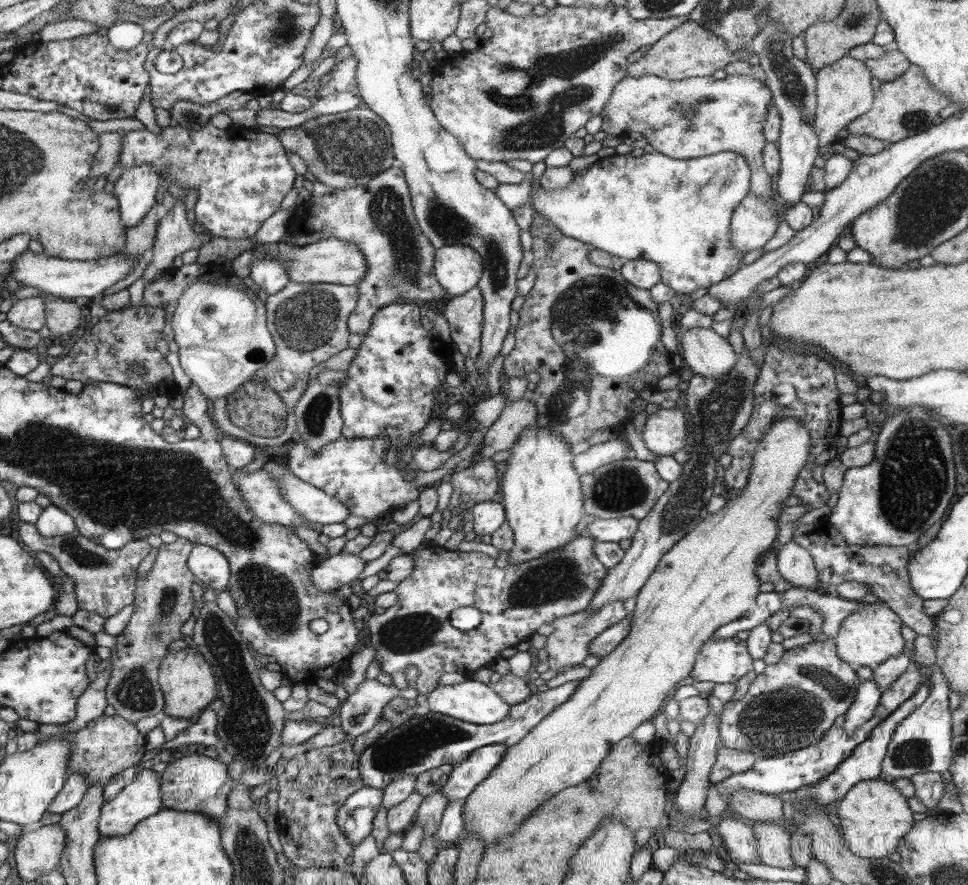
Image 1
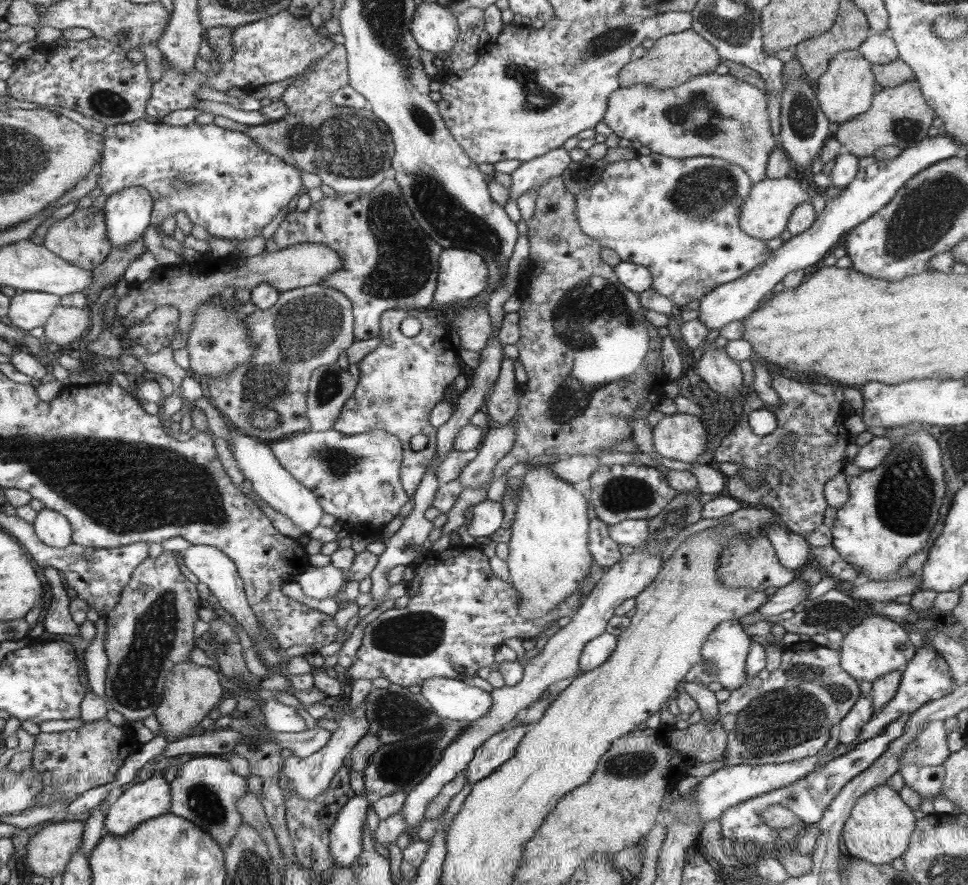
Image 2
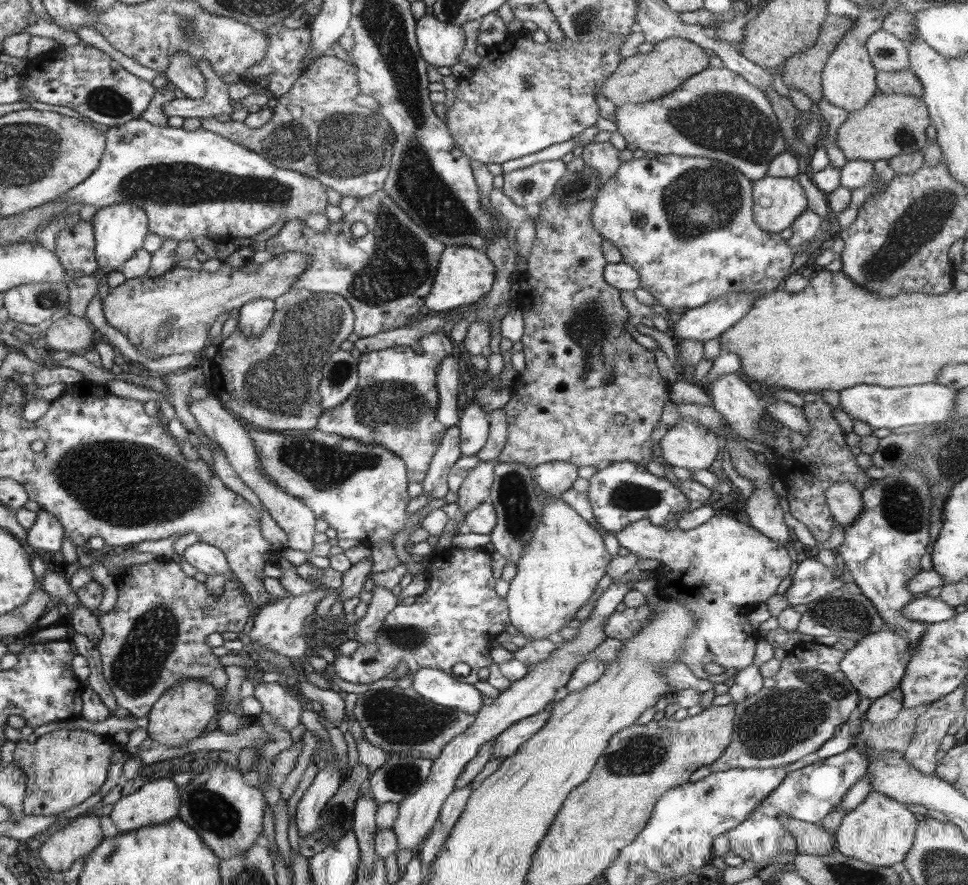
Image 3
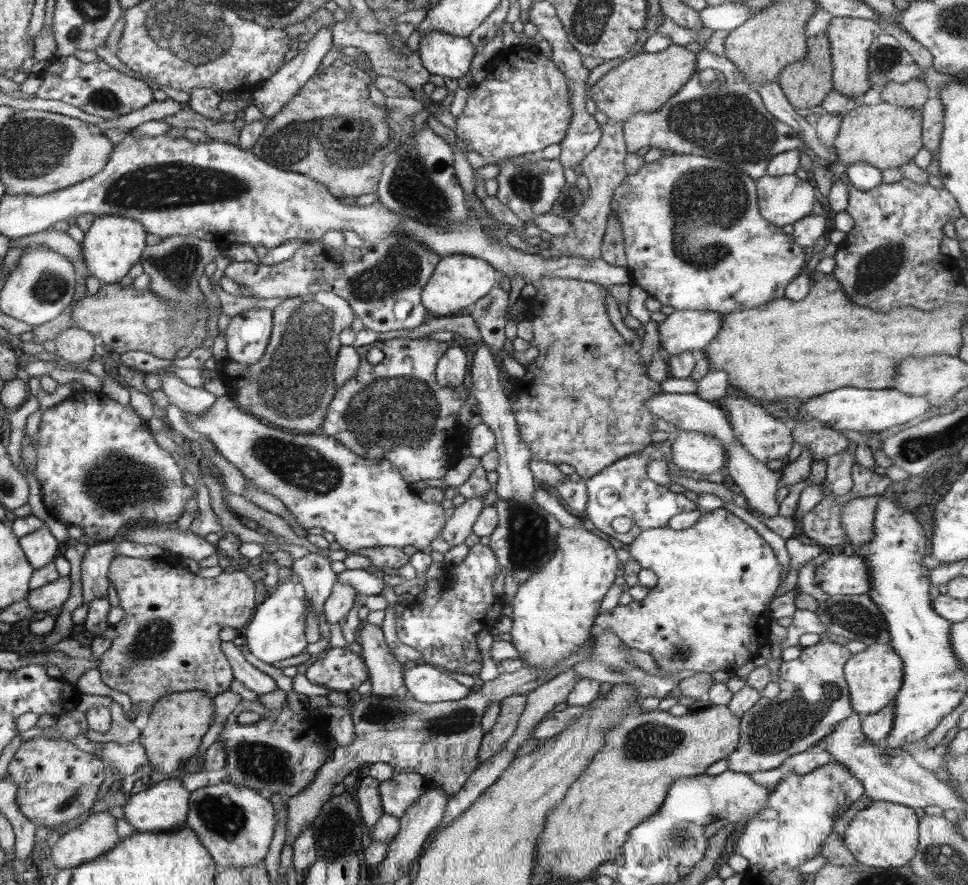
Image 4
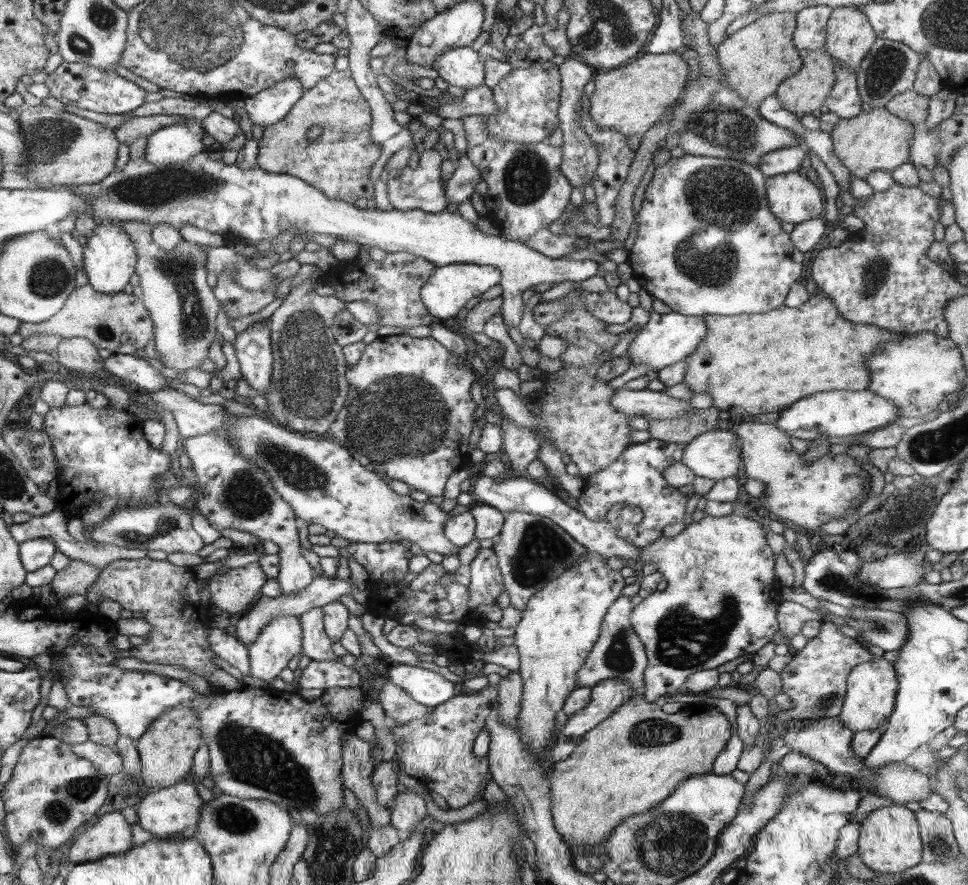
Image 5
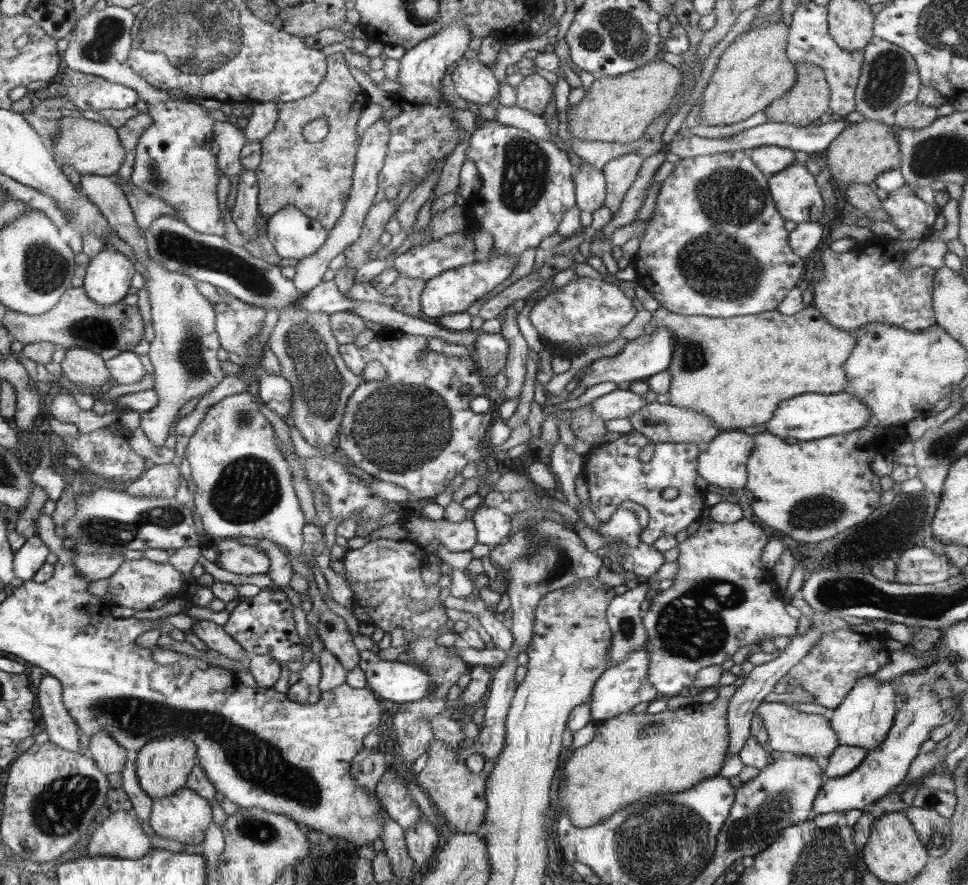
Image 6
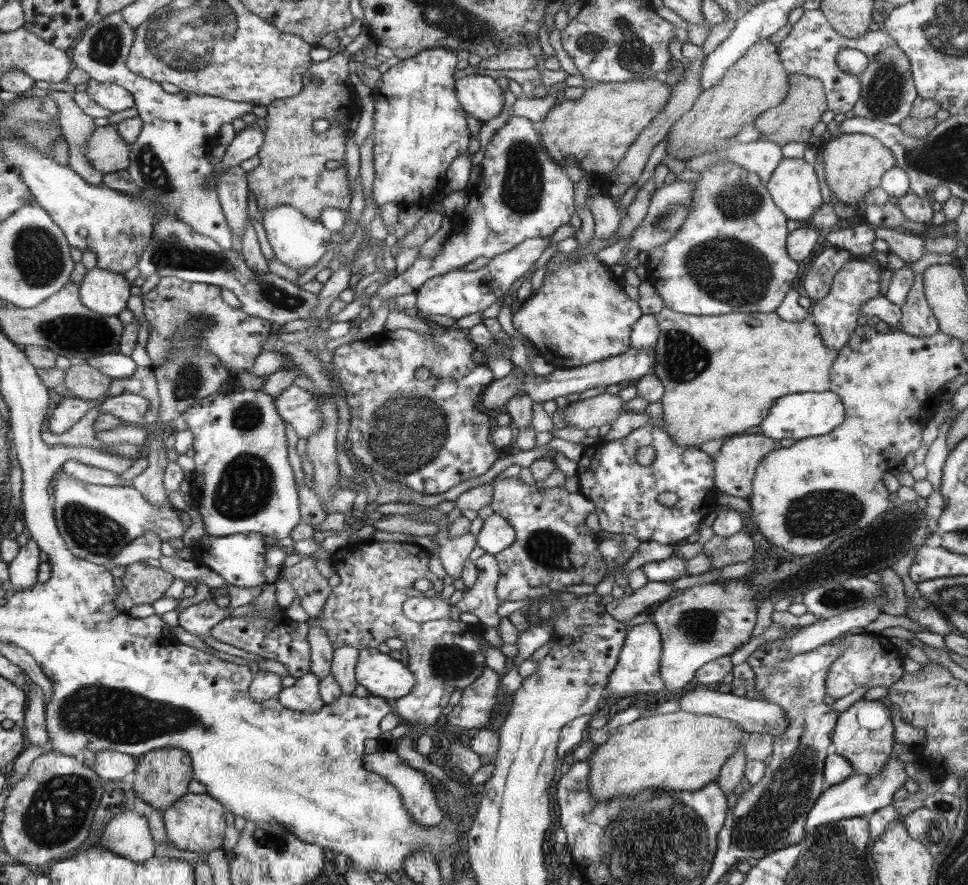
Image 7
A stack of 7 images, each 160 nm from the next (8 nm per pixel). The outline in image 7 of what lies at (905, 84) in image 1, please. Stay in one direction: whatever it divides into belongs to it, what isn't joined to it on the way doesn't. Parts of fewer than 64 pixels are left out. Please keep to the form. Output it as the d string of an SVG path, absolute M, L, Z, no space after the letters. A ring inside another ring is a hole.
M844 134L828 139L826 148L822 150L824 162L824 178L835 202L860 205L865 194L873 188L881 186L883 174L894 168L895 155L877 138L866 134Z

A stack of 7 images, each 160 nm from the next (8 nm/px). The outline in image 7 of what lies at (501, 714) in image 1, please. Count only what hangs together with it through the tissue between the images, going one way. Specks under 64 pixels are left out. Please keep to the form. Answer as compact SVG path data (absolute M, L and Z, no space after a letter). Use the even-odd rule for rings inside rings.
M377 648L359 651L355 679L374 696L385 699L406 696L413 690L416 676L402 662L382 654Z

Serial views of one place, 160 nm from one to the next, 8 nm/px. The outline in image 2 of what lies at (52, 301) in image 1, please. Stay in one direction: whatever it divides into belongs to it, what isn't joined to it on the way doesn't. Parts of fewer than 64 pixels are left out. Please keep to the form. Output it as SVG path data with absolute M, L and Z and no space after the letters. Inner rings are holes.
M57 306L48 322L43 324L44 337L50 345L68 346L90 328L90 315L88 310L77 307Z

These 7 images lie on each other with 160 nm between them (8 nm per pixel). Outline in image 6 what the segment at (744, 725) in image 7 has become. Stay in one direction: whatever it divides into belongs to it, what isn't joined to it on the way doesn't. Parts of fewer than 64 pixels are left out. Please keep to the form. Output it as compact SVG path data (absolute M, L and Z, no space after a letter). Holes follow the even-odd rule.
M762 701L757 707L755 715L762 719L775 755L781 752L792 752L792 754L811 756L815 759L818 756L828 758L829 754L832 754L833 748L839 745L829 716L804 714L783 702Z

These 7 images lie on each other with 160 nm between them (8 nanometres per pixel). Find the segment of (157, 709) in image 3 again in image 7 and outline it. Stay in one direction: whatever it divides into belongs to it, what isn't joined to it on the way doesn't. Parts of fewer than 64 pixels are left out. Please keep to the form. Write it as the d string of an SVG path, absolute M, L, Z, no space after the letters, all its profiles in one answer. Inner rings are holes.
M156 748L145 756L137 758L134 793L138 798L162 812L173 806L178 799L189 794L189 784L193 780L192 760L181 748Z

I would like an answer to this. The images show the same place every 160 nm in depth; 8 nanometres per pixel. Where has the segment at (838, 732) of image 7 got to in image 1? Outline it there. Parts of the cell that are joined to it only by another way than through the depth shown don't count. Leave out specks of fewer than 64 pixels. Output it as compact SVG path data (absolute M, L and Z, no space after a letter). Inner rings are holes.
M870 603L845 618L840 625L838 636L834 638L838 656L857 671L860 666L882 664L882 661L900 656L905 651L906 641L901 635L902 619L881 603Z

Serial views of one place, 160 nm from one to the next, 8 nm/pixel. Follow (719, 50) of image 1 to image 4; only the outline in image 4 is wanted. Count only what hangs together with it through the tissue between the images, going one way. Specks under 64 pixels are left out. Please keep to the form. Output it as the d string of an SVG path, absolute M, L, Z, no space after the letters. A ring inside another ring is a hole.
M674 43L662 52L640 52L635 57L624 60L605 75L602 75L591 88L591 99L596 103L596 109L606 114L609 122L625 122L639 112L660 111L695 74L696 61L696 53L686 49L684 45Z

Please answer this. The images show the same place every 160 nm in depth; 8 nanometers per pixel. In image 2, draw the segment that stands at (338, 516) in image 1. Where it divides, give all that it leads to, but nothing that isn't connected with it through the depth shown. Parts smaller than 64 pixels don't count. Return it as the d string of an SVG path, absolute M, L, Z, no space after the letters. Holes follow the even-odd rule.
M232 425L230 429L230 439L232 439L232 453L234 460L238 463L244 479L252 483L254 493L264 500L264 503L270 509L278 511L279 514L286 516L294 523L302 532L307 534L298 537L296 540L300 544L306 545L311 537L308 535L314 527L317 527L324 513L324 509L320 507L318 498L304 485L298 483L288 471L278 463L276 456L270 449L270 443L258 440L252 436L246 436L244 433L238 432Z

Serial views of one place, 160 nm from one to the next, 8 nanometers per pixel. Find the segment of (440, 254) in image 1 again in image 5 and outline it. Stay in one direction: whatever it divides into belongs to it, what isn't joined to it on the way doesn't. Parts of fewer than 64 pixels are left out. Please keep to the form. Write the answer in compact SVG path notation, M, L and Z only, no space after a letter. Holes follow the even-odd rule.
M449 264L437 267L432 278L422 288L422 300L429 312L439 319L453 318L466 306L470 298L496 286L500 282L500 271L499 268L480 264Z

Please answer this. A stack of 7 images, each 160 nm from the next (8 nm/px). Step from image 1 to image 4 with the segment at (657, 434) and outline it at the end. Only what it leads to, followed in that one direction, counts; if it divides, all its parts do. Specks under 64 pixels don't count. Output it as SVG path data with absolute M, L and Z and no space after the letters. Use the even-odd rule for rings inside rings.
M678 430L670 444L671 463L678 468L710 475L726 466L726 452L722 442L702 432Z

